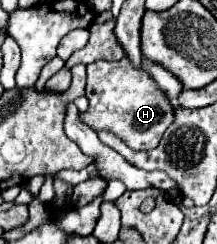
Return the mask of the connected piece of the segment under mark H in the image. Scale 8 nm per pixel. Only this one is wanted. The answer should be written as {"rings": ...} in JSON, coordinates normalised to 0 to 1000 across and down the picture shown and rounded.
{"rings":[[[581,234],[553,250],[516,250],[516,258],[433,250],[424,266],[406,266],[396,275],[396,398],[415,414],[415,439],[396,463],[369,463],[369,488],[433,537],[516,537],[618,619],[710,611],[802,488],[802,455],[765,389],[719,357],[719,340],[682,316],[682,299],[664,299],[654,283],[618,283]]]}

